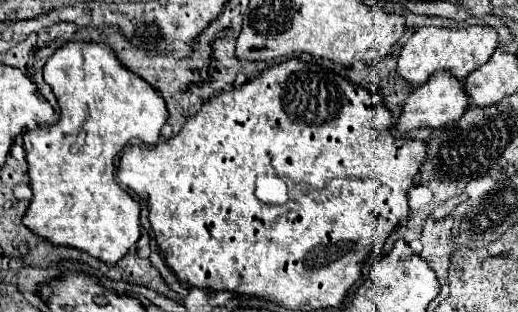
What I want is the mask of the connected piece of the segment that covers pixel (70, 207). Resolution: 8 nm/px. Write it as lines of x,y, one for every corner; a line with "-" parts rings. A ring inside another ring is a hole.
63,43
63,47
45,63
43,75
59,101
61,115
57,123
23,135
33,189
33,199
23,223
37,235
47,237
53,245
77,247
113,265
137,243
141,231
139,203
121,189
113,177
115,157
123,151
123,147
127,147
127,143
131,143
131,139
139,139
143,143
155,143
159,139
161,127
169,119
167,103
159,91
145,83
145,79
133,71
125,71
125,65
121,65
113,49
105,43

